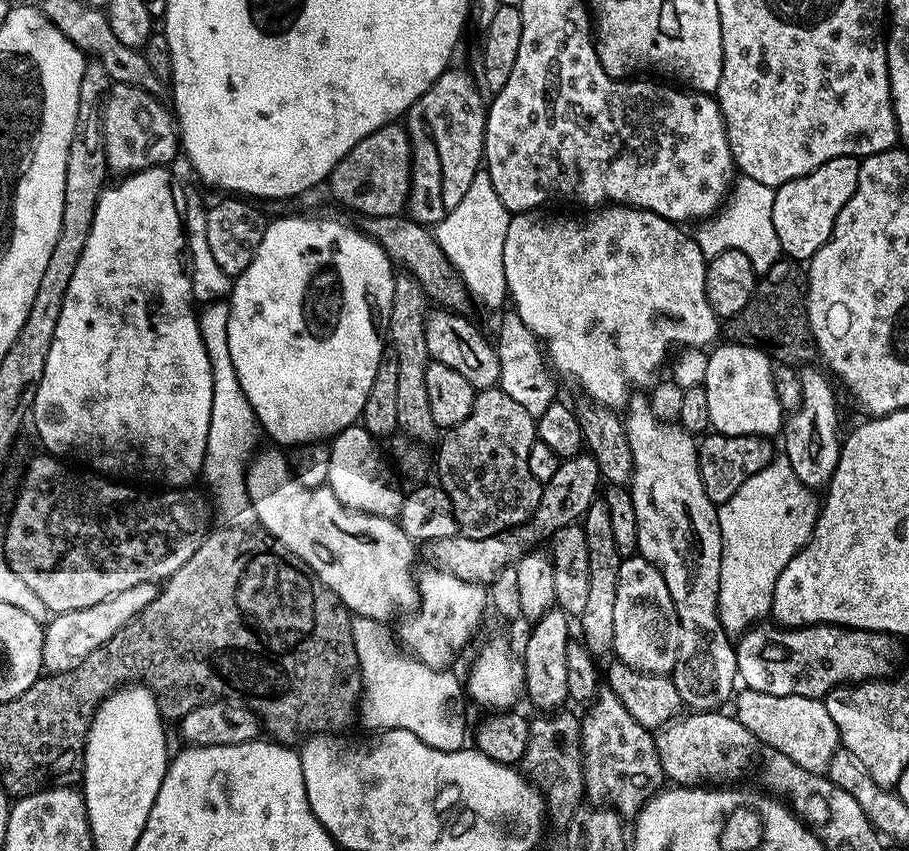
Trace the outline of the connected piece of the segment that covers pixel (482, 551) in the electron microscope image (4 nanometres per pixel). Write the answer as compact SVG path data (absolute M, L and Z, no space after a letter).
M581 454L572 456L569 460L561 460L554 478L543 485L538 506L527 524L490 538L466 538L459 534L450 538L438 538L426 546L426 552L432 559L429 560L431 567L441 568L446 574L454 574L456 578L462 578L462 582L491 585L492 580L502 574L502 570L515 566L528 552L543 545L540 544L543 540L545 543L558 530L583 521L588 507L598 499L600 484L602 485L600 466L592 456Z

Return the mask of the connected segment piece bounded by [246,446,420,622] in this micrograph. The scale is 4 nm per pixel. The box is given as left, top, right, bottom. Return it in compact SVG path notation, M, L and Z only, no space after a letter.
M268 446L263 450L257 451L253 455L247 469L246 469L246 490L248 497L252 503L252 509L256 515L256 524L259 525L263 531L271 534L278 542L282 542L282 546L286 546L294 554L298 554L298 558L302 558L302 562L306 562L314 570L314 574L318 574L318 578L322 578L322 582L326 582L326 586L330 586L330 590L334 590L334 594L338 594L338 598L346 605L349 612L355 614L357 617L366 620L378 620L381 622L391 621L391 616L399 617L401 614L411 614L420 606L420 586L418 583L417 573L412 573L412 563L416 560L417 545L413 542L405 532L400 529L399 523L396 520L387 520L381 516L374 514L366 514L358 510L350 510L346 506L342 506L342 502L338 502L338 498L334 494L334 490L330 487L323 488L307 488L302 486L302 482L296 480L295 474L292 472L292 466L287 455L284 456L279 447Z

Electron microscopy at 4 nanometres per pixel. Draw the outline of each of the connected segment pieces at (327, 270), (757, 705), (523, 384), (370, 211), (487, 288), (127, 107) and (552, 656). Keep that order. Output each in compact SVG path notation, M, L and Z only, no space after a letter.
M284 216L281 220L273 219L269 223L250 266L242 275L235 277L229 303L230 357L242 390L245 391L246 398L249 399L249 404L256 415L256 423L262 429L263 435L266 434L272 439L269 441L280 446L324 442L334 438L342 430L353 427L363 417L366 394L370 394L374 374L378 374L378 362L386 350L386 325L390 318L397 275L394 262L388 257L384 245L379 244L375 236L367 231L359 232L352 224L331 220L328 216Z
M741 687L735 693L735 704L736 720L742 722L765 749L786 754L786 758L798 762L802 770L827 773L830 758L842 747L838 726L834 726L834 718L830 718L823 699L798 694L762 694L762 690Z
M515 310L505 311L502 315L504 316L500 322L498 338L496 337L500 368L498 386L504 393L509 394L514 402L525 407L527 413L534 418L539 418L548 406L555 403L557 397L545 353L539 337L535 336L530 328L522 322L522 318Z
M403 123L384 124L374 134L362 138L338 166L334 166L330 177L332 196L340 204L361 212L364 218L374 216L399 216L407 209L408 195L412 192L412 142L407 127Z
M481 170L476 173L474 182L470 182L470 190L466 190L462 202L458 202L458 206L454 206L454 210L450 210L446 218L434 226L438 246L442 246L446 258L467 288L469 297L488 308L503 309L503 304L509 299L506 270L502 262L502 246L506 246L509 219L509 210L502 206L502 198L498 198L490 182L490 174Z
M115 84L107 89L106 99L102 104L102 135L104 149L108 159L108 167L113 173L131 174L147 168L159 168L171 165L172 159L178 156L178 125L173 113L167 107L156 101L157 97L146 89L135 88L132 85Z
M557 606L551 608L541 620L531 625L532 633L528 641L522 647L522 659L524 661L524 684L527 699L532 699L532 704L544 714L551 714L563 709L569 703L568 691L570 685L566 679L566 658L568 657L568 645L572 628L570 617L563 608Z

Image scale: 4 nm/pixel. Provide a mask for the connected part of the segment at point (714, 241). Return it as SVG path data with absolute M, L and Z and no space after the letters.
M747 178L737 179L722 210L703 221L697 227L700 229L694 232L694 239L704 251L705 257L711 258L726 250L742 250L742 254L750 258L757 274L771 273L773 266L782 256L778 230L772 221L775 197L773 188L762 182L754 182Z

